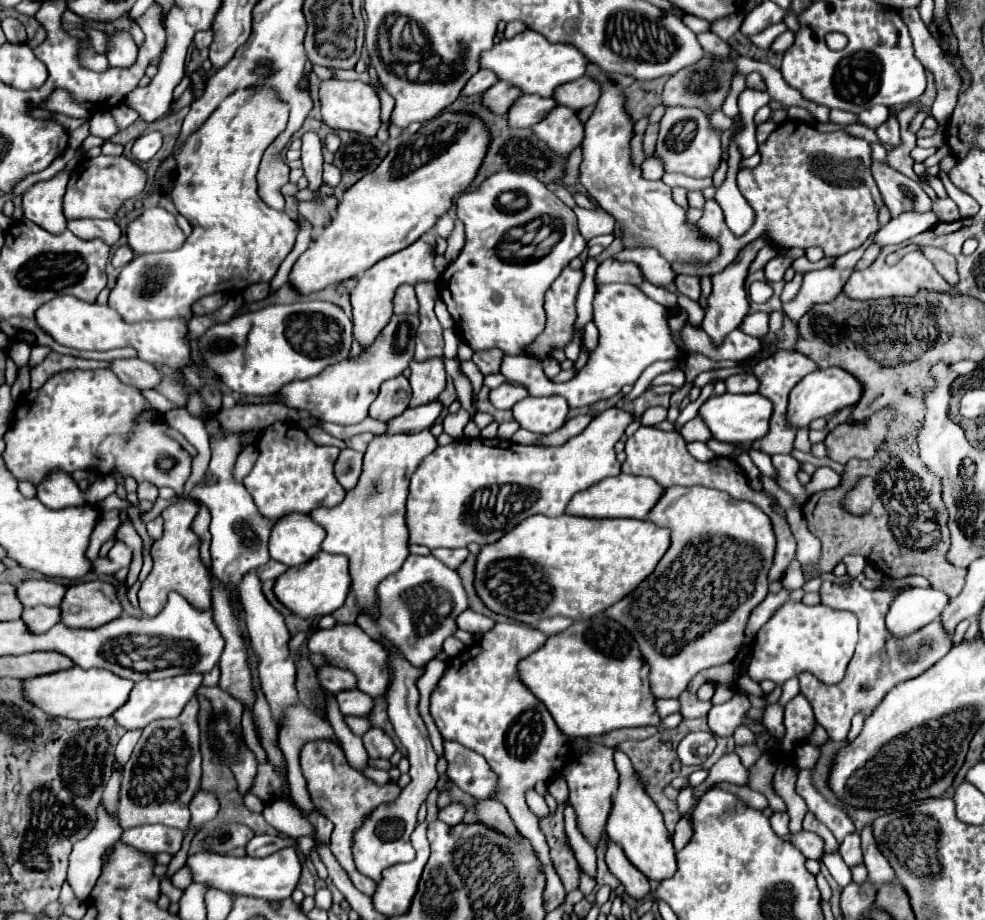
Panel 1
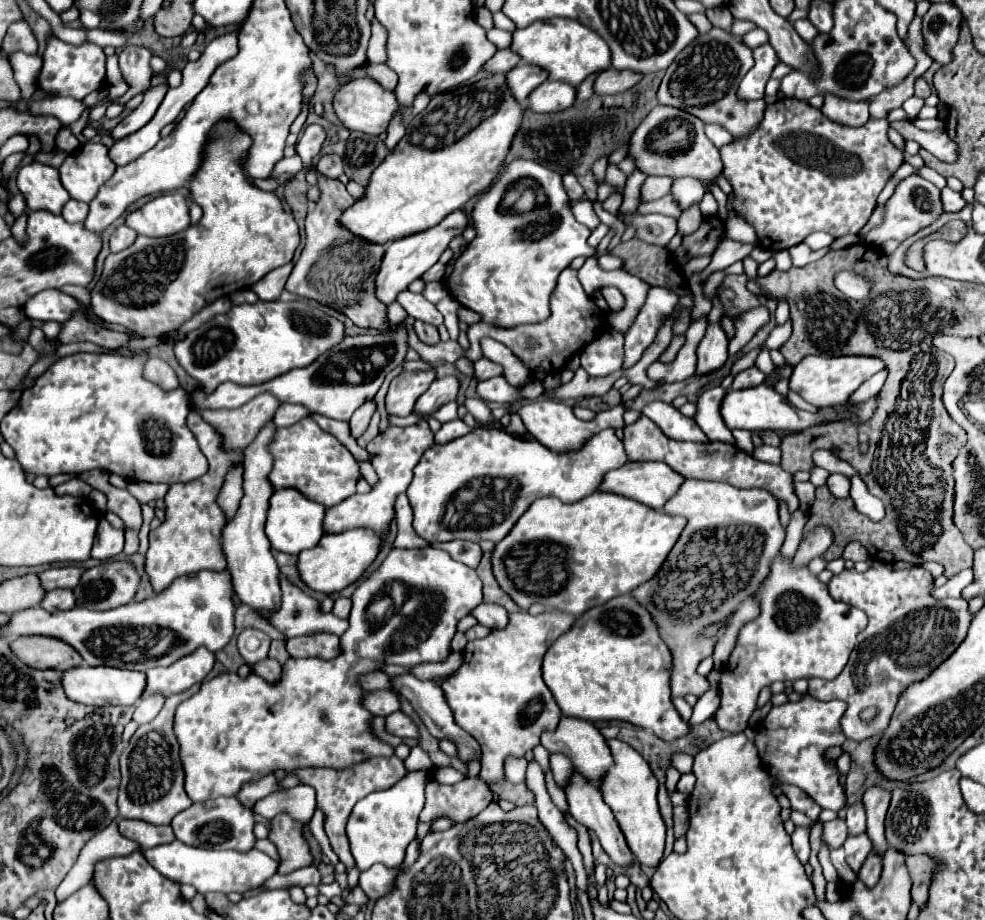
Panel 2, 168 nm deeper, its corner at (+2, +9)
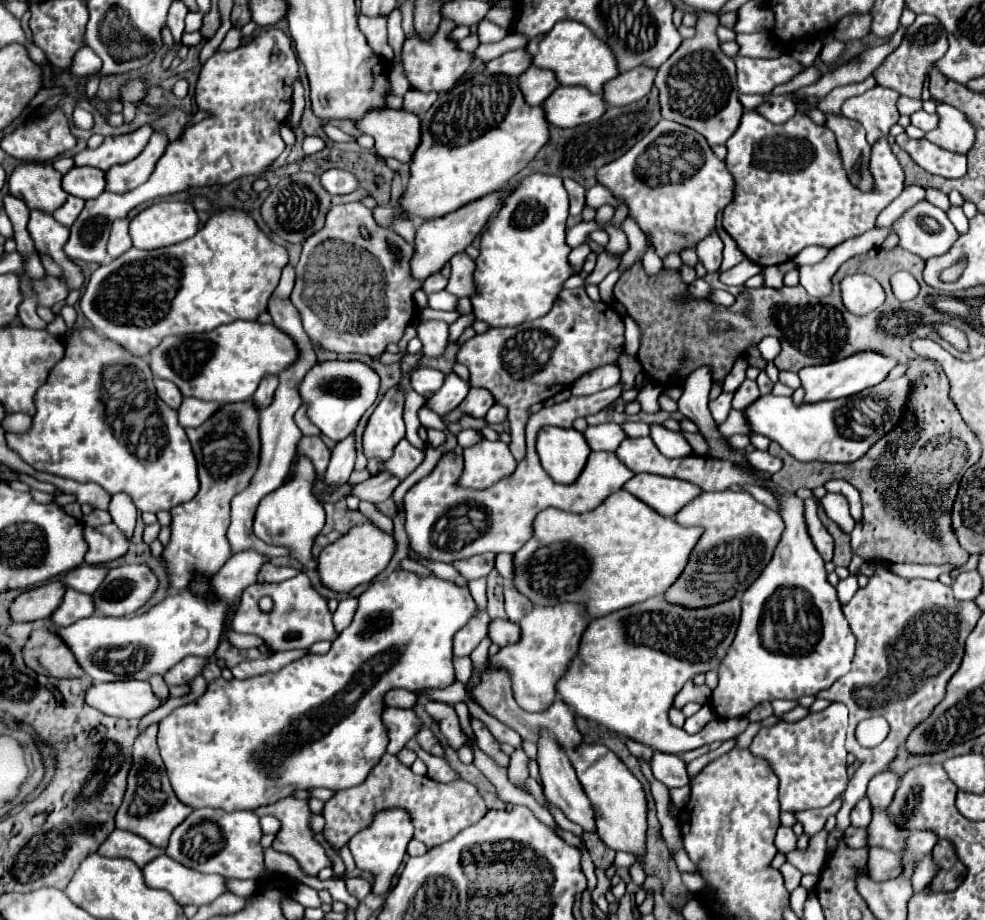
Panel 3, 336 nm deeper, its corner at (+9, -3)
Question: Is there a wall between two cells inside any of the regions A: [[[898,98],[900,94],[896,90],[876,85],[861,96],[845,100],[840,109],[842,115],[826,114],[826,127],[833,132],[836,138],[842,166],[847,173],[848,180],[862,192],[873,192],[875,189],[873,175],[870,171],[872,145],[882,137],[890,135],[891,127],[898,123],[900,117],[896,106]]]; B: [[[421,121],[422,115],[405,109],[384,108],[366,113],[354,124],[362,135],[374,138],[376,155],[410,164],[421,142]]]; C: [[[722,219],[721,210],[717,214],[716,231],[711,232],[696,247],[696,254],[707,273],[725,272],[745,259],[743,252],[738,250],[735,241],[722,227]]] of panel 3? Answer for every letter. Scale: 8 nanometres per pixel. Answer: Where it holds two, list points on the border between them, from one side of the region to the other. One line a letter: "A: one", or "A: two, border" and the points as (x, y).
A: two, border (842, 115), (855, 120), (864, 129), (864, 138), (871, 145)
B: one
C: two, border (716, 230), (723, 245), (720, 254), (719, 270)

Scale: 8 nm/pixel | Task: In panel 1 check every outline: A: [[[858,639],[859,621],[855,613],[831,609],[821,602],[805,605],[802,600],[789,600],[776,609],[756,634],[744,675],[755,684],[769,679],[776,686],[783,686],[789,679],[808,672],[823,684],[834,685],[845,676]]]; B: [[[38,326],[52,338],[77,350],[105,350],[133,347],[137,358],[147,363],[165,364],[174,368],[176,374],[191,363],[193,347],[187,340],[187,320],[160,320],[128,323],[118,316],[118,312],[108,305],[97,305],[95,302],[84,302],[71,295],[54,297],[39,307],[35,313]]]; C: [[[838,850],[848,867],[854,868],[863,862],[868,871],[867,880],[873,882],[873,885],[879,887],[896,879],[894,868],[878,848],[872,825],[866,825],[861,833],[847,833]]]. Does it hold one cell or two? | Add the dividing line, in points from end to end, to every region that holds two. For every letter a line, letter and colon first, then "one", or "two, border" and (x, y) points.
A: one
B: one
C: two, border (860, 833), (860, 848), (863, 861)

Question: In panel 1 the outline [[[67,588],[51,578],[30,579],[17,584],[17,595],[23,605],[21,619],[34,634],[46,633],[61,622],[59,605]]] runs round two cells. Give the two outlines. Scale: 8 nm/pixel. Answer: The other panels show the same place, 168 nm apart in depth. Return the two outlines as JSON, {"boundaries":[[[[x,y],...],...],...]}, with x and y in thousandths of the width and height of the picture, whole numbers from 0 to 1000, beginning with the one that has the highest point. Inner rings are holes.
{"boundaries":[[[[52,628],[30,629],[17,635],[17,647],[23,661],[60,660],[68,645],[68,639]]],[[[61,659],[23,661],[21,673],[28,678],[35,689],[47,688],[47,685],[62,676]]]]}

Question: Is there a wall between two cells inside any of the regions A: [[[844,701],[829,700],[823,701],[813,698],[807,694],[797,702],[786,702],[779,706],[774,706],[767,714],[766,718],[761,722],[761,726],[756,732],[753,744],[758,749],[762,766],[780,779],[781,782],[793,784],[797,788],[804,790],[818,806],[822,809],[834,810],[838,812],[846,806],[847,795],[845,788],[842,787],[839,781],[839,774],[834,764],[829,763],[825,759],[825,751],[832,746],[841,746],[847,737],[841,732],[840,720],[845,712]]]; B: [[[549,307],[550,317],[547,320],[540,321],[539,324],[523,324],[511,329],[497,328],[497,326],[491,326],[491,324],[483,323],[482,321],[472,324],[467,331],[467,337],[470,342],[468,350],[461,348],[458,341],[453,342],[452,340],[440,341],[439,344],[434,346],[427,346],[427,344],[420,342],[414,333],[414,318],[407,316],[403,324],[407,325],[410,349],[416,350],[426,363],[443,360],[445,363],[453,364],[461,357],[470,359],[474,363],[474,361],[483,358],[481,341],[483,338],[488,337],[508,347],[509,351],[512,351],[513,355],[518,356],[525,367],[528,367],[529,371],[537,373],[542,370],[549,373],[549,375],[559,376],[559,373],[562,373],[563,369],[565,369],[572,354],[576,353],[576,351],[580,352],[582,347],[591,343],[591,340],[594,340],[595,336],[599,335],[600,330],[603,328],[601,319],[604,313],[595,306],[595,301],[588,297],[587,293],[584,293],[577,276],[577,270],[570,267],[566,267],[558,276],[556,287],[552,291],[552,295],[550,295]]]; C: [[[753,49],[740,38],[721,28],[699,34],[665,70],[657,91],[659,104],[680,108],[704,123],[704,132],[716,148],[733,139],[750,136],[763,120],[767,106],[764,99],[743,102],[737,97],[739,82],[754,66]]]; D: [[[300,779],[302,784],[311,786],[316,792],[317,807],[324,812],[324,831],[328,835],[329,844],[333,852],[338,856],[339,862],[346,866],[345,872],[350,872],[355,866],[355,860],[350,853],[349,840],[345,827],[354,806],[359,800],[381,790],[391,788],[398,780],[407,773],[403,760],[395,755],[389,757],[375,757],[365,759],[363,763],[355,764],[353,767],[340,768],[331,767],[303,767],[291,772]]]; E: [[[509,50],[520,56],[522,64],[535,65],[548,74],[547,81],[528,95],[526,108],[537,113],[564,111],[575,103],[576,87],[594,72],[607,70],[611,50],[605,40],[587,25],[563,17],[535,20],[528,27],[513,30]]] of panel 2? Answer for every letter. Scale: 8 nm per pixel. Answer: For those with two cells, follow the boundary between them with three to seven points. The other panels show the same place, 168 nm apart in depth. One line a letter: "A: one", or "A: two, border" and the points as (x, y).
A: one
B: one
C: two, border (705, 123), (718, 123), (733, 138)
D: one
E: two, border (547, 81), (562, 80), (575, 87)

